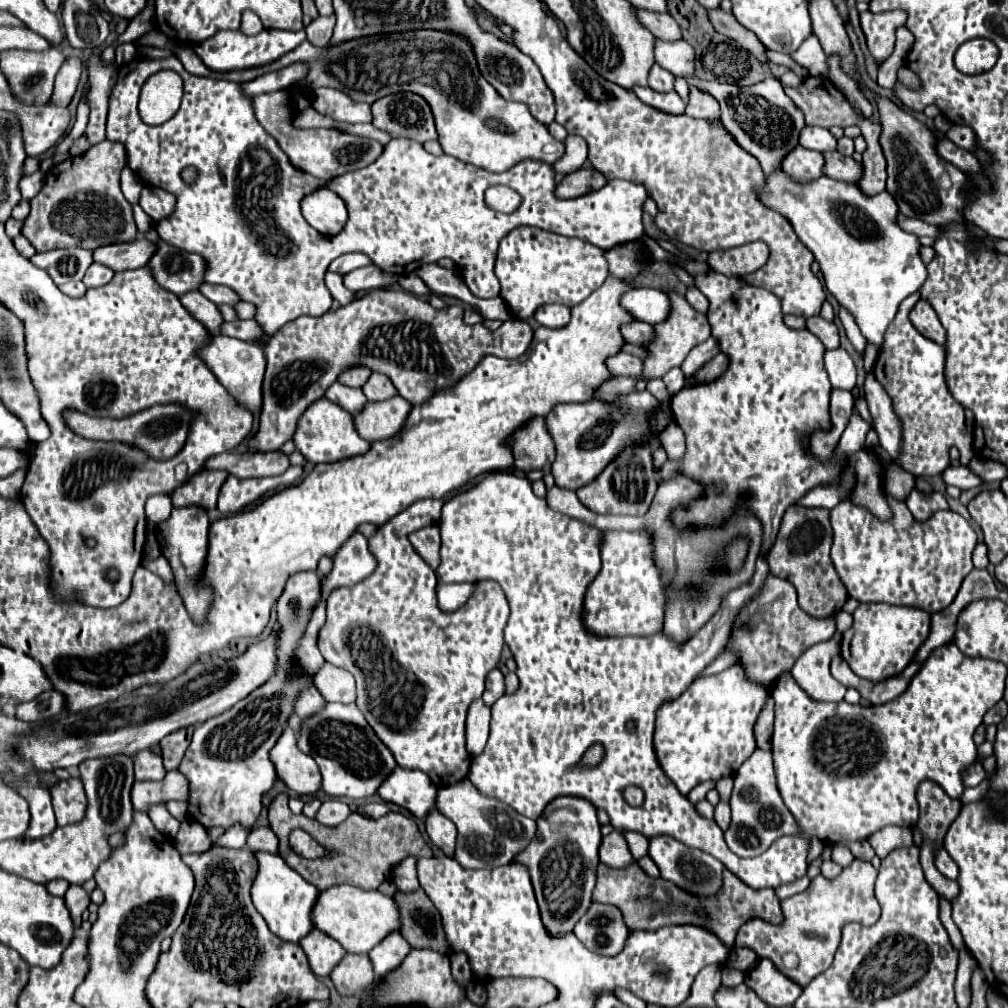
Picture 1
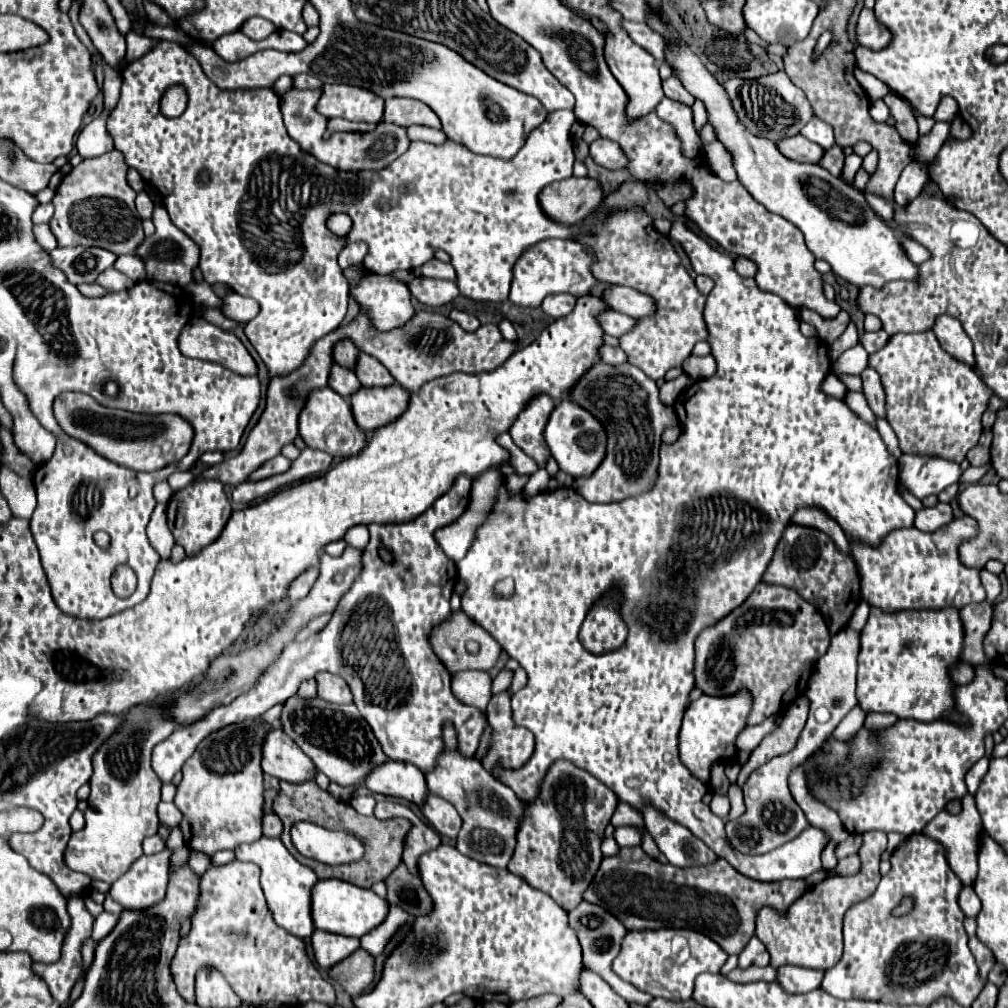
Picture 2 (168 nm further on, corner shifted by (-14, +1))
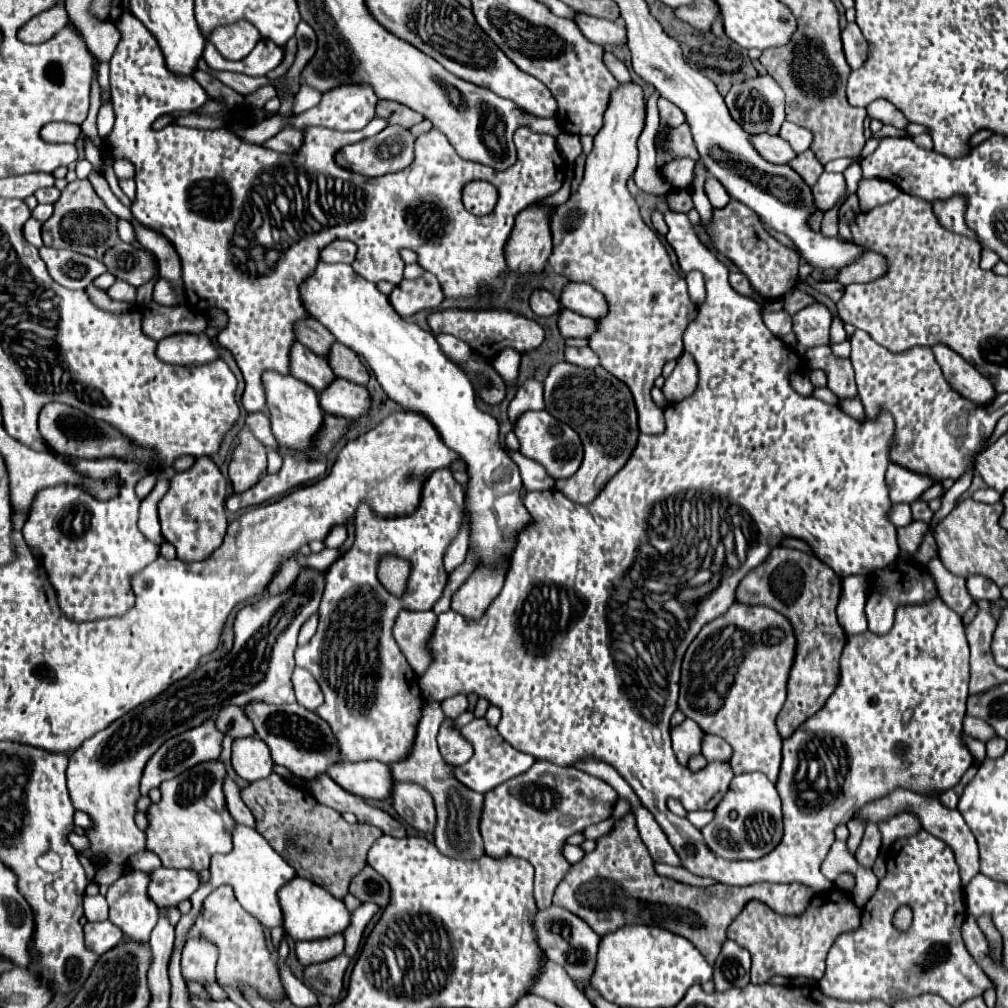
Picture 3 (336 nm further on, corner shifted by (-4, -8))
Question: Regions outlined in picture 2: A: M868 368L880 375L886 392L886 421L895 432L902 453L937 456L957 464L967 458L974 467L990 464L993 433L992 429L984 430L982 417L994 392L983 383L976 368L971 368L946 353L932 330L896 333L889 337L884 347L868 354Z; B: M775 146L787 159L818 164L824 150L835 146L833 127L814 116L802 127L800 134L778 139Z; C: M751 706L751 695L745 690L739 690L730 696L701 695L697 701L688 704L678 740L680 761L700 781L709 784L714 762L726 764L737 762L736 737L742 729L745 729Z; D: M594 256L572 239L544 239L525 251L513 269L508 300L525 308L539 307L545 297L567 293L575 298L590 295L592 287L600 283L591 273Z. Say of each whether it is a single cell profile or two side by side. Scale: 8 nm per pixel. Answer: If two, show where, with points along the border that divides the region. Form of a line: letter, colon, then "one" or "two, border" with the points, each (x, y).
A: two, border (984, 430), (980, 434), (978, 441), (966, 453), (966, 457)
B: two, border (800, 134), (816, 142), (823, 150)
C: one
D: one

